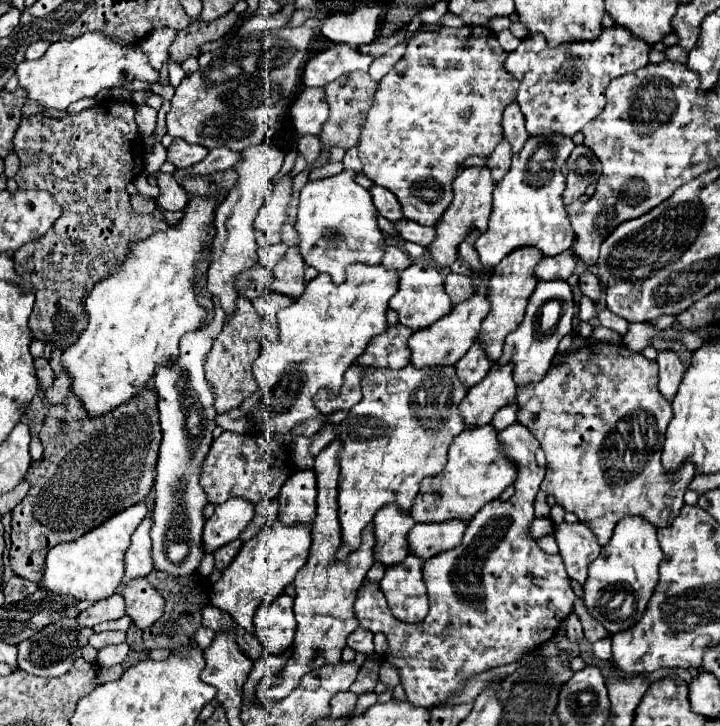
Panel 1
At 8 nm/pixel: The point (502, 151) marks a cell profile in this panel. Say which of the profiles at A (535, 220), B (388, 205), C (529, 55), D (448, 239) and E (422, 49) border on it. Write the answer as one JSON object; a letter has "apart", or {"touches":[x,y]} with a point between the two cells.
{"A":{"touches":[507,170]},"B":"apart","C":"apart","D":{"touches":[491,175]},"E":{"touches":[495,148]}}

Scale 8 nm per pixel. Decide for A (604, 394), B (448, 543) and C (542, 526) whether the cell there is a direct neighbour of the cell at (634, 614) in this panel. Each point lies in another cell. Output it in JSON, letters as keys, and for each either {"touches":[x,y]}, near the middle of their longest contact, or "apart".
{"A":{"touches":[626,518]},"B":"apart","C":"apart"}

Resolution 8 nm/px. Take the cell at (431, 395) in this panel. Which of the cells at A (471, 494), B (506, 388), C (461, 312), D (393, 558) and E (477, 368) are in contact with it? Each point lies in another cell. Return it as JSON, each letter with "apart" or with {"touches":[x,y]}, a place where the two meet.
{"A":{"touches":[438,473]},"B":{"touches":[459,410]},"C":{"touches":[430,367]},"D":{"touches":[388,506]},"E":{"touches":[459,379]}}

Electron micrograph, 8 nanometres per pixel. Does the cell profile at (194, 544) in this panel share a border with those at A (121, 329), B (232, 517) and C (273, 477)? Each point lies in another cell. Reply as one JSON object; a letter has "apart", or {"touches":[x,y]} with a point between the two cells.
{"A":{"touches":[178,351]},"B":{"touches":[201,537]},"C":{"touches":[200,473]}}

